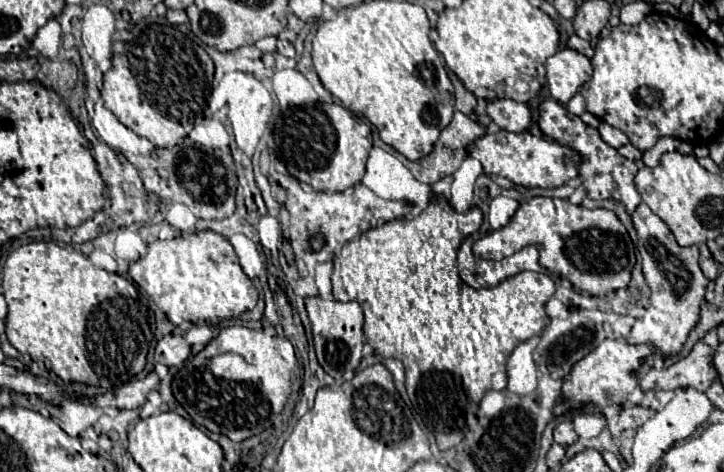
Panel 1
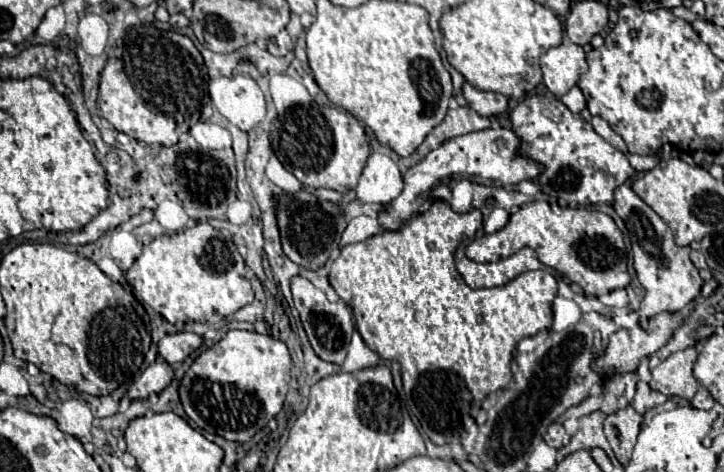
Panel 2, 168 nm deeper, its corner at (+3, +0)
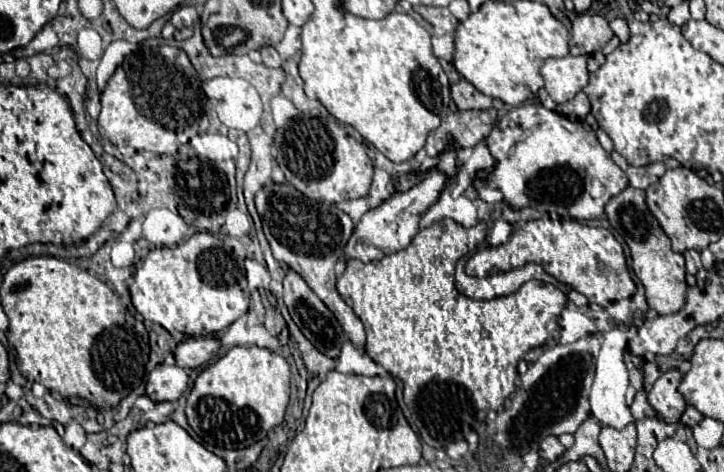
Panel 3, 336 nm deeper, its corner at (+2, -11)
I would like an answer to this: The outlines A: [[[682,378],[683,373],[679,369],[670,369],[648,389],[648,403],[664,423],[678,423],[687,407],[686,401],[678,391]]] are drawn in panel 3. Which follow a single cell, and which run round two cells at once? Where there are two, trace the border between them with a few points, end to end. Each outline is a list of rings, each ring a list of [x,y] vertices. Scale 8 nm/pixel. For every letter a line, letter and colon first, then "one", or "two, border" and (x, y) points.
A: one

